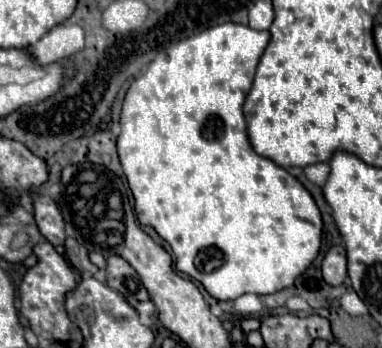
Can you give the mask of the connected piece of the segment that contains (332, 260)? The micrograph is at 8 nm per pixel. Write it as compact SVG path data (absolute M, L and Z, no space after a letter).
M334 245L324 261L322 261L322 275L328 285L342 285L346 279L346 251L342 245Z

